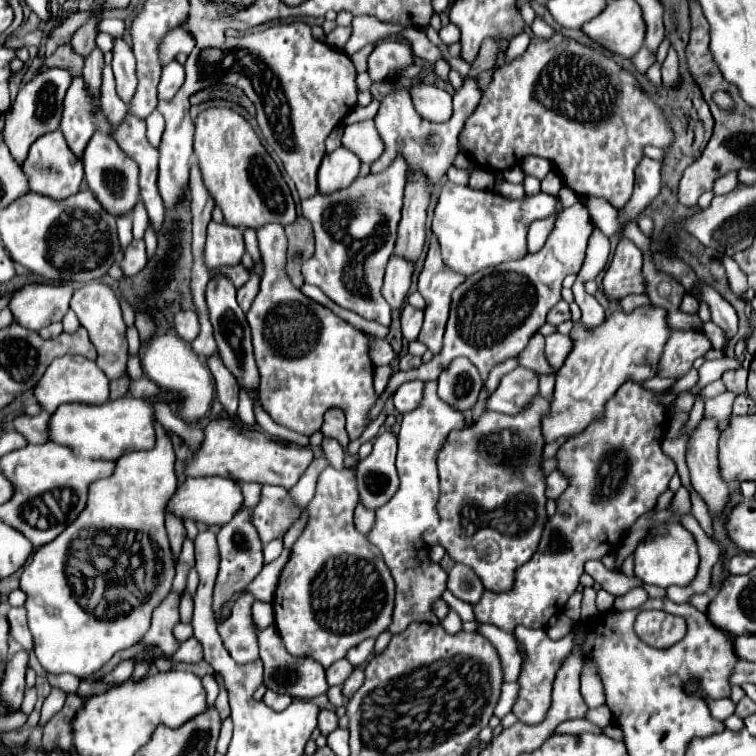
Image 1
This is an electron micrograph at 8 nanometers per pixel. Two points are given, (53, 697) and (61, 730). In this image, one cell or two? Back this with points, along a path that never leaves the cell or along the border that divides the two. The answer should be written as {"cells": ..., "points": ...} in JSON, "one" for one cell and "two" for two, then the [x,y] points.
{"cells":"two","points":[[43,726],[48,723],[48,720],[50,720],[50,718],[52,718],[54,714],[57,714],[62,709],[62,706],[66,701],[67,693]]}

